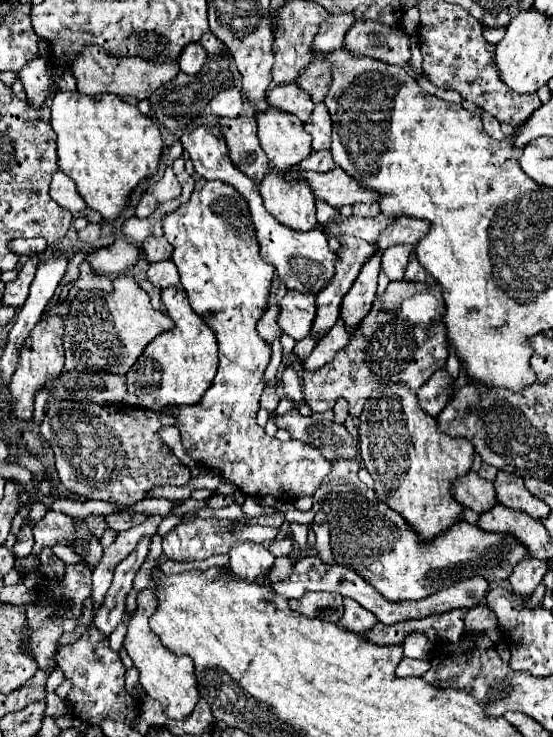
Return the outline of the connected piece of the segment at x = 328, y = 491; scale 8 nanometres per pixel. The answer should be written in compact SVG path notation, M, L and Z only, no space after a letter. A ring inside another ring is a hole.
M334 462L332 472L314 492L314 506L328 516L336 564L358 570L384 598L422 600L472 576L482 576L488 584L496 584L508 580L518 562L532 558L516 536L486 532L462 518L432 540L420 540L420 534L398 512L360 482L358 470L358 462Z

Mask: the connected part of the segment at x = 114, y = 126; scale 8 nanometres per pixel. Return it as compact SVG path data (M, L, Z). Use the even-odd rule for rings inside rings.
M56 92L50 102L50 110L52 110L50 122L58 136L56 138L58 168L74 180L80 196L92 210L98 210L104 220L114 220L126 206L132 188L136 188L140 180L156 174L162 152L160 128L148 116L144 116L136 106L130 106L116 94L84 96L80 92Z

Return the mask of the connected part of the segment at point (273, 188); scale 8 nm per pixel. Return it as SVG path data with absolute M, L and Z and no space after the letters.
M268 168L264 180L258 184L260 196L264 198L264 206L276 220L290 228L296 230L314 228L316 226L314 194L306 182L286 180L290 172L298 172L298 168L290 170Z

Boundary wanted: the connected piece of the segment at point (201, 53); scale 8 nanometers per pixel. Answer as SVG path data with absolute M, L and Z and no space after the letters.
M192 42L192 44L188 44L184 48L184 52L180 56L180 70L192 76L192 74L196 74L202 68L206 58L208 58L208 54L202 48L202 44L200 42Z

